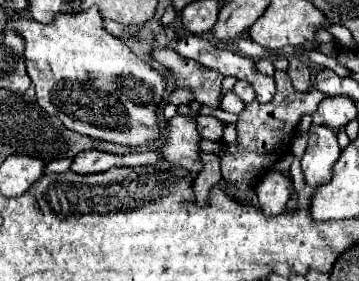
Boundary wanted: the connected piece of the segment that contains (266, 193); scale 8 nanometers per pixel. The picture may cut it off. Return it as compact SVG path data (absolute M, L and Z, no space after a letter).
M281 172L268 174L256 187L259 206L267 217L276 216L290 200L292 180Z

